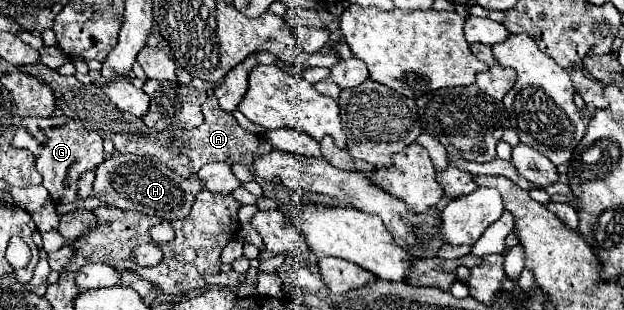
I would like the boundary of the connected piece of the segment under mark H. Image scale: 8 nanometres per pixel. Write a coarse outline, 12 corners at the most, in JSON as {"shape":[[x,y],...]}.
{"shape":[[141,155],[95,173],[101,203],[175,221],[203,189],[241,185],[227,163],[191,179]]}

